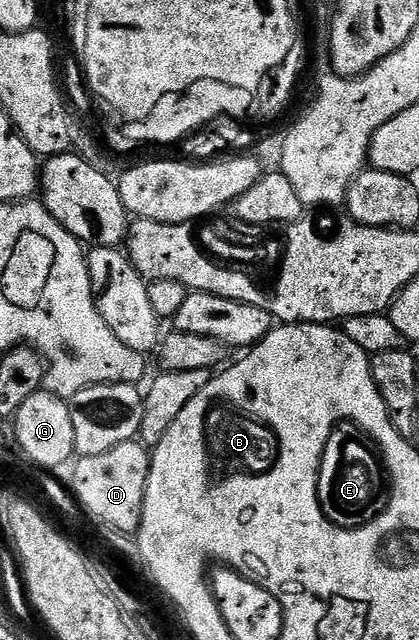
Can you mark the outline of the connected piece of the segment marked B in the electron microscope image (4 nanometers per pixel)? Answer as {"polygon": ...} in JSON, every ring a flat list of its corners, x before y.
{"polygon":[[219,395,219,399,211,399,211,403,207,403,207,411,203,411,203,435,201,461,211,463,213,467,276,467,278,458,282,456,282,438,272,420,263,415,255,415,253,411,247,411,247,407,239,407,239,403,235,403,235,399,223,399,223,395]]}

